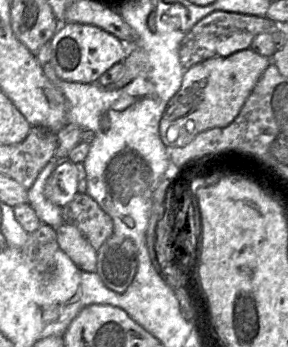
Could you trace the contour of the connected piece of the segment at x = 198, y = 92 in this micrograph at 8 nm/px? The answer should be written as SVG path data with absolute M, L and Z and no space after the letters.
M244 49L227 57L214 57L185 70L178 92L168 101L159 124L160 138L168 149L182 147L199 133L229 125L239 114L271 58Z

